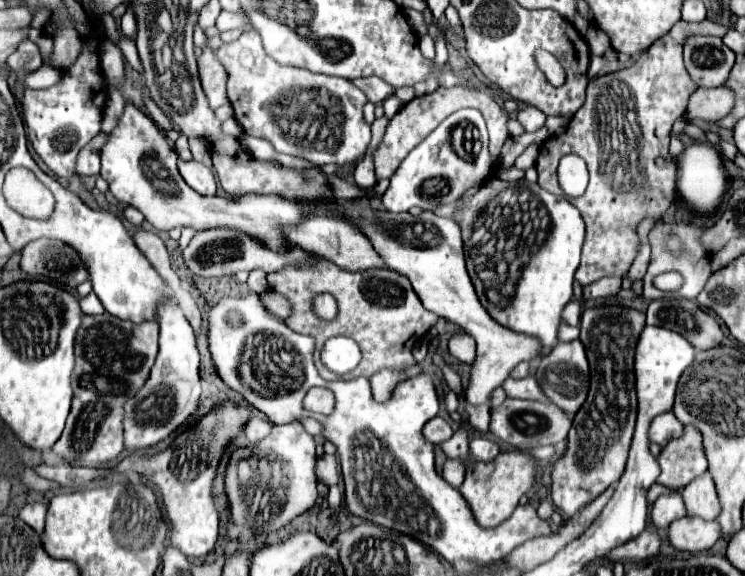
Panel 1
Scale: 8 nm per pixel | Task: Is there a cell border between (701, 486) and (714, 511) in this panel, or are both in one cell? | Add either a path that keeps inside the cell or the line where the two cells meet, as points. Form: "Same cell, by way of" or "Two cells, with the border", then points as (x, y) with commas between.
Same cell, by way of (701, 500)

